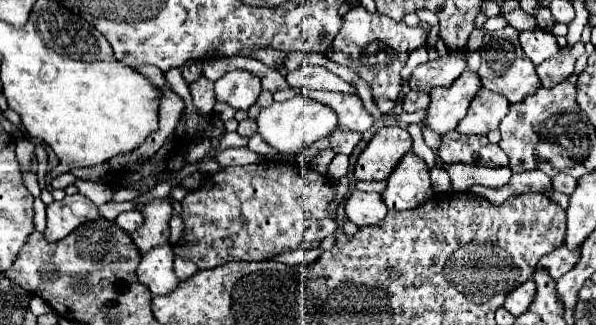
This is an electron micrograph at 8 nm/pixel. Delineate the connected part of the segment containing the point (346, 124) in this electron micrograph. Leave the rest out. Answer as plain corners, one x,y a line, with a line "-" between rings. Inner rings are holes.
300,90
302,94
314,98
330,106
338,114
338,124
344,130
354,130
364,134
374,124
374,118
366,112
358,94
340,94
340,92
316,92
316,90

